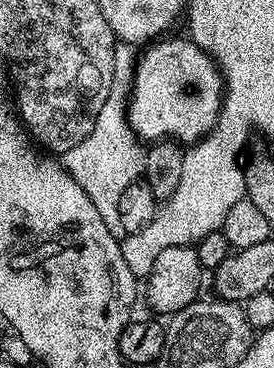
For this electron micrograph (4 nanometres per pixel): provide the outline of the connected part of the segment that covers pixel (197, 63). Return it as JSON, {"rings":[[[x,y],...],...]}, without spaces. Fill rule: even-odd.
{"rings":[[[167,38],[153,41],[147,47],[149,50],[137,57],[136,73],[132,75],[132,89],[128,95],[128,124],[140,140],[169,138],[180,144],[195,144],[216,129],[220,103],[224,101],[224,80],[220,77],[220,67],[212,55],[198,48],[191,38]]]}

